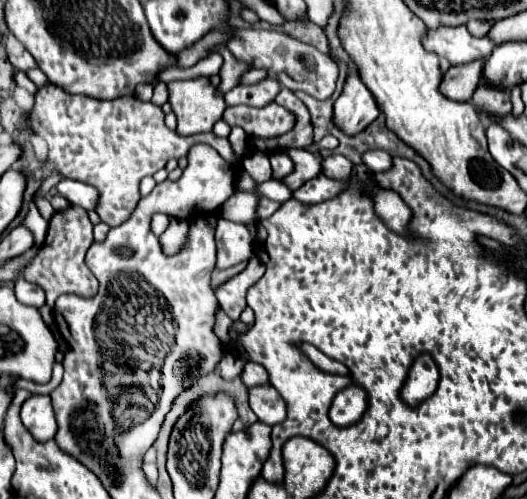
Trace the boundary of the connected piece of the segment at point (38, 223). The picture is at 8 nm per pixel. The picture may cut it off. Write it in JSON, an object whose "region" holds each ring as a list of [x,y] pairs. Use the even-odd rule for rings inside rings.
{"region":[[[34,202],[30,204],[30,212],[28,212],[28,216],[24,218],[22,224],[28,226],[28,228],[32,230],[32,234],[34,234],[34,242],[36,242],[36,244],[44,242],[44,238],[46,238],[46,230],[48,230],[48,222],[40,216],[40,212],[38,212],[38,208],[36,208]]]}

